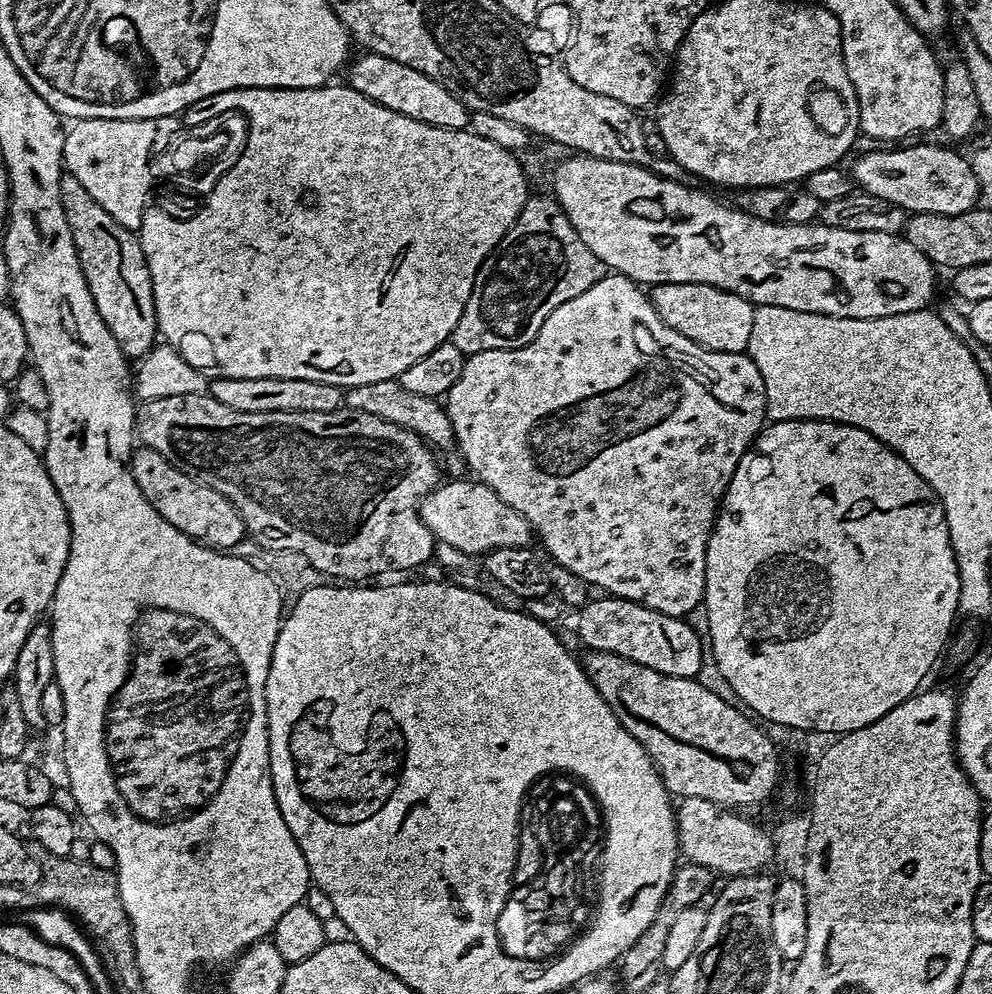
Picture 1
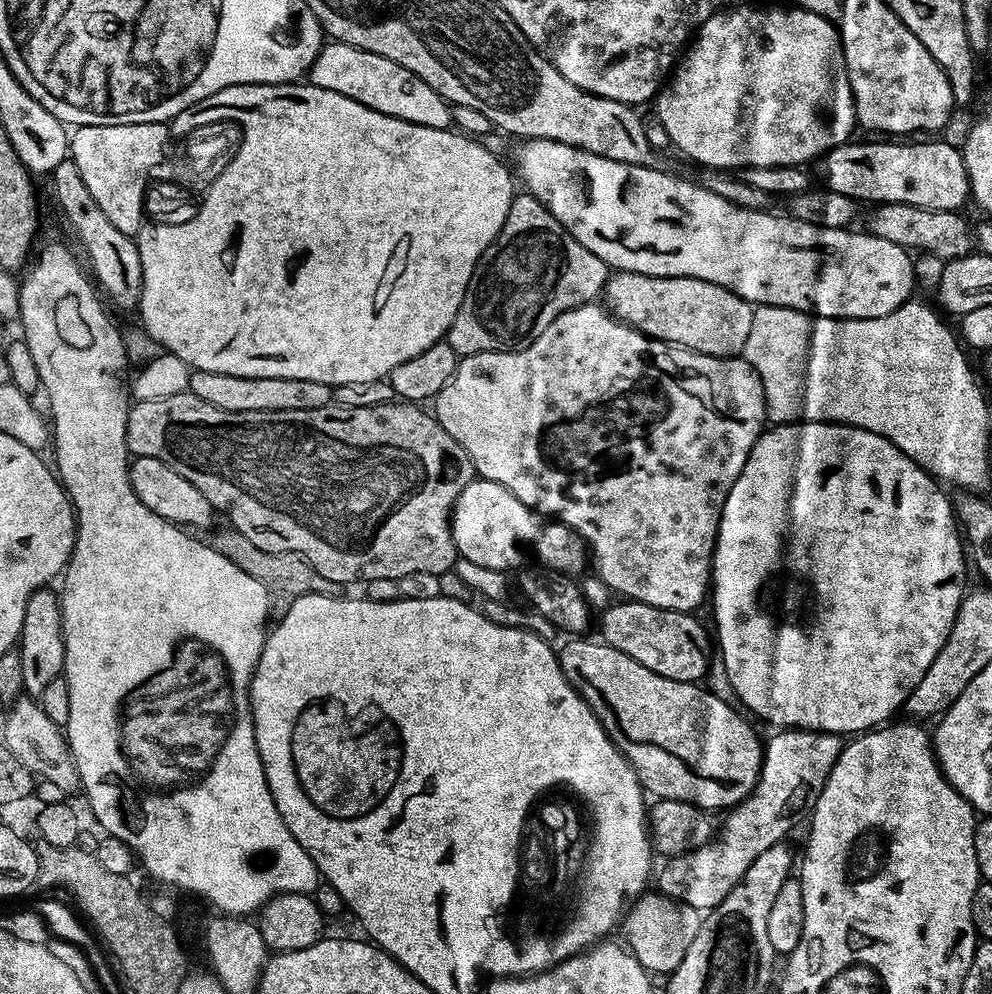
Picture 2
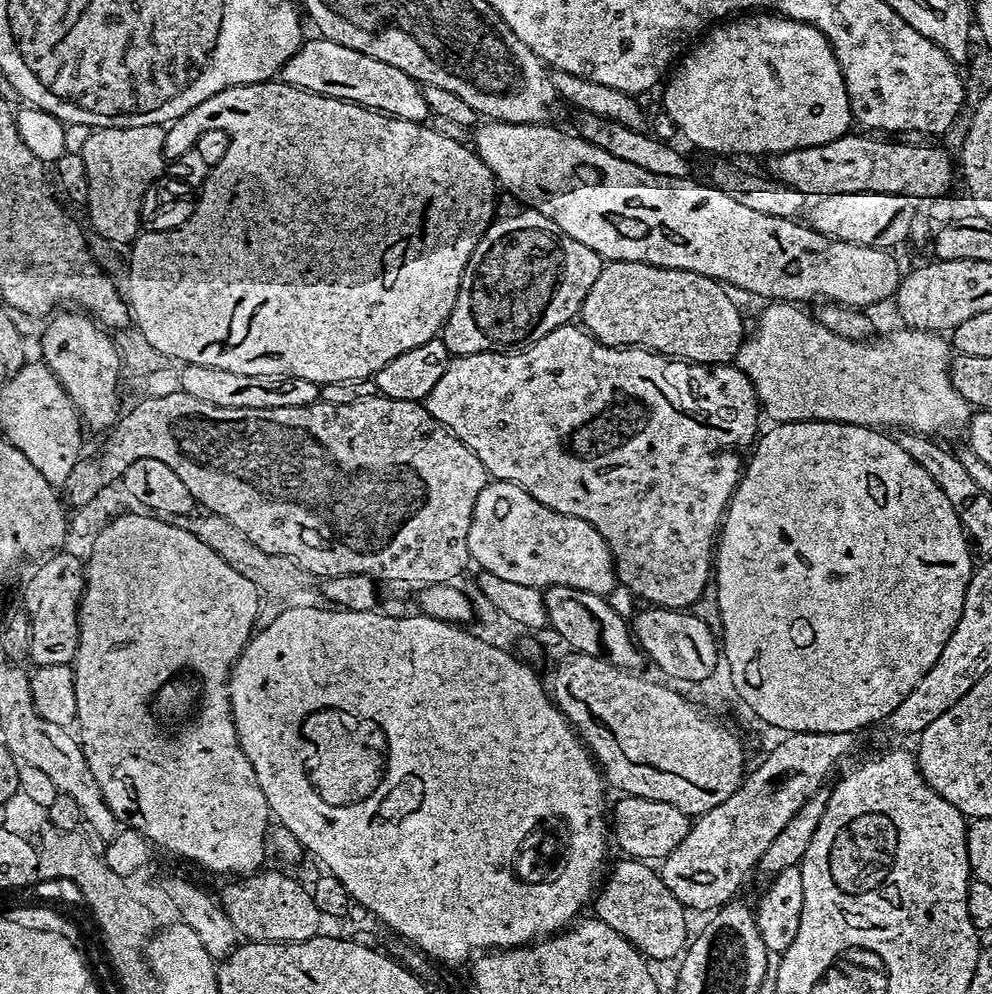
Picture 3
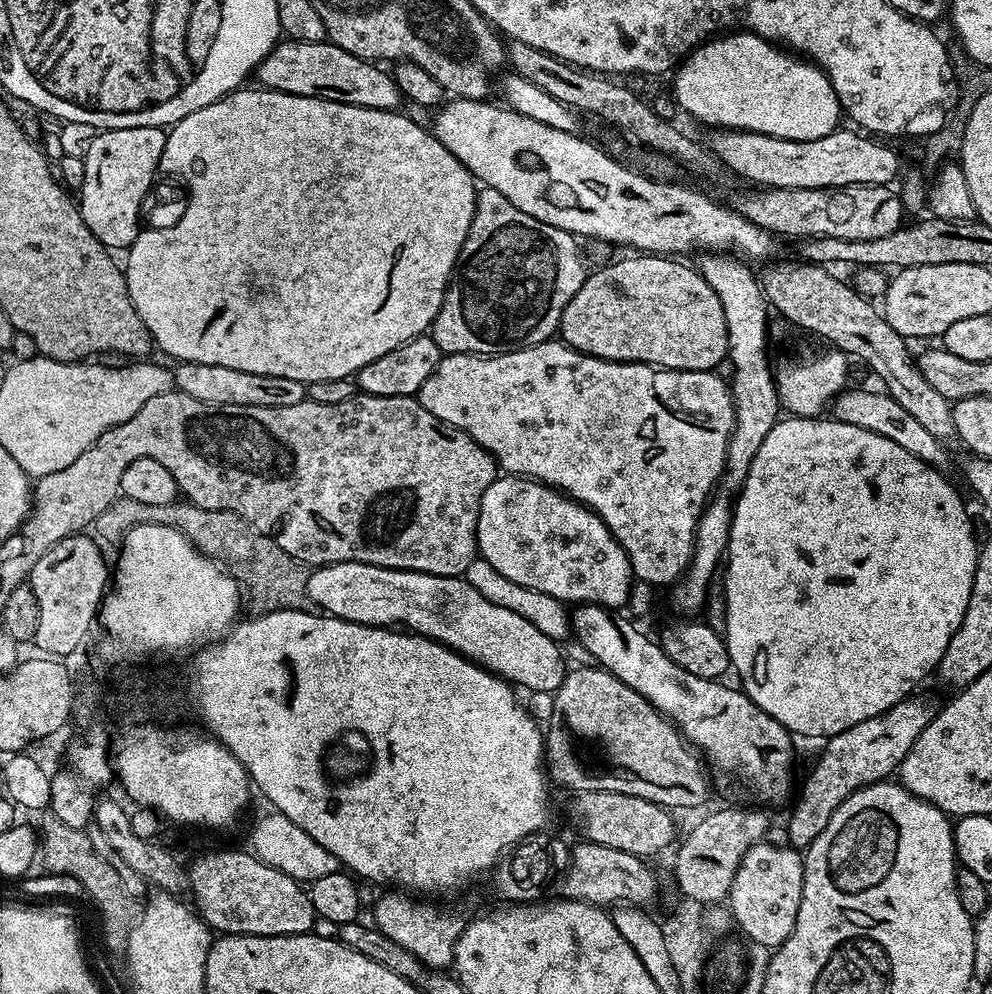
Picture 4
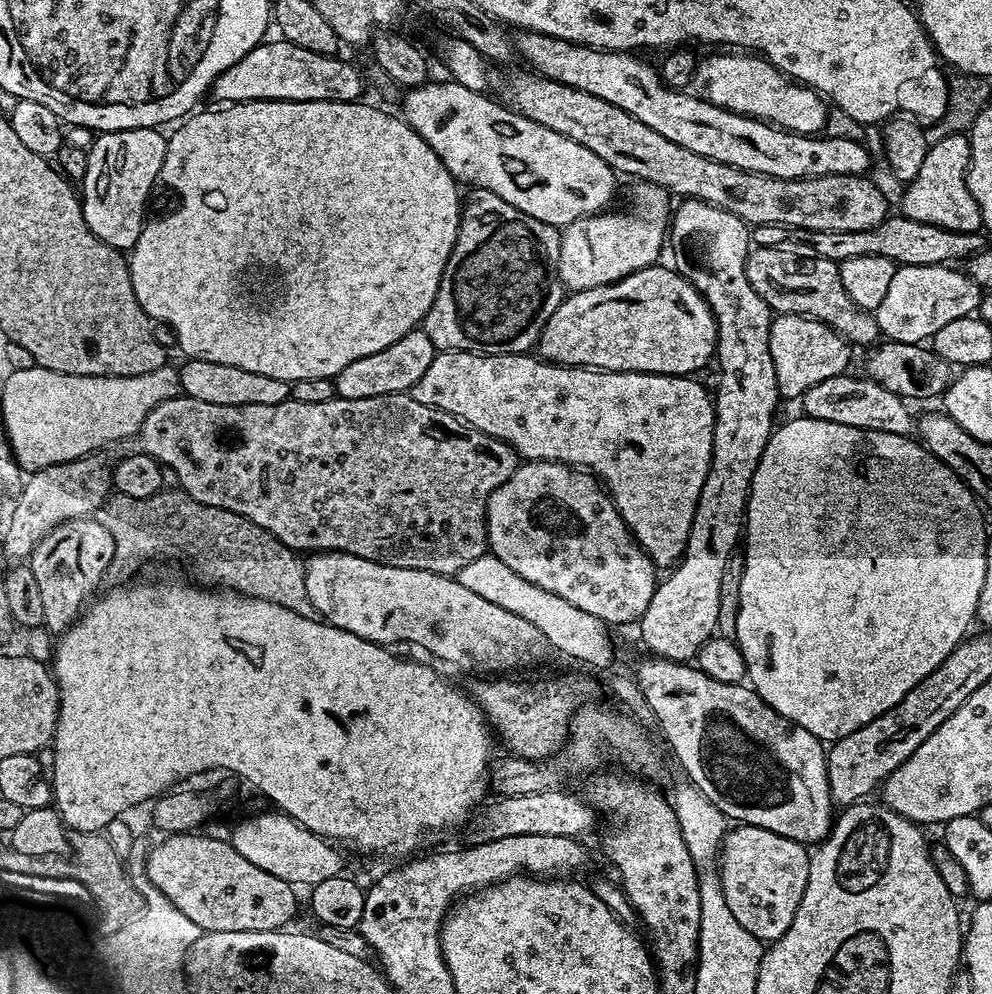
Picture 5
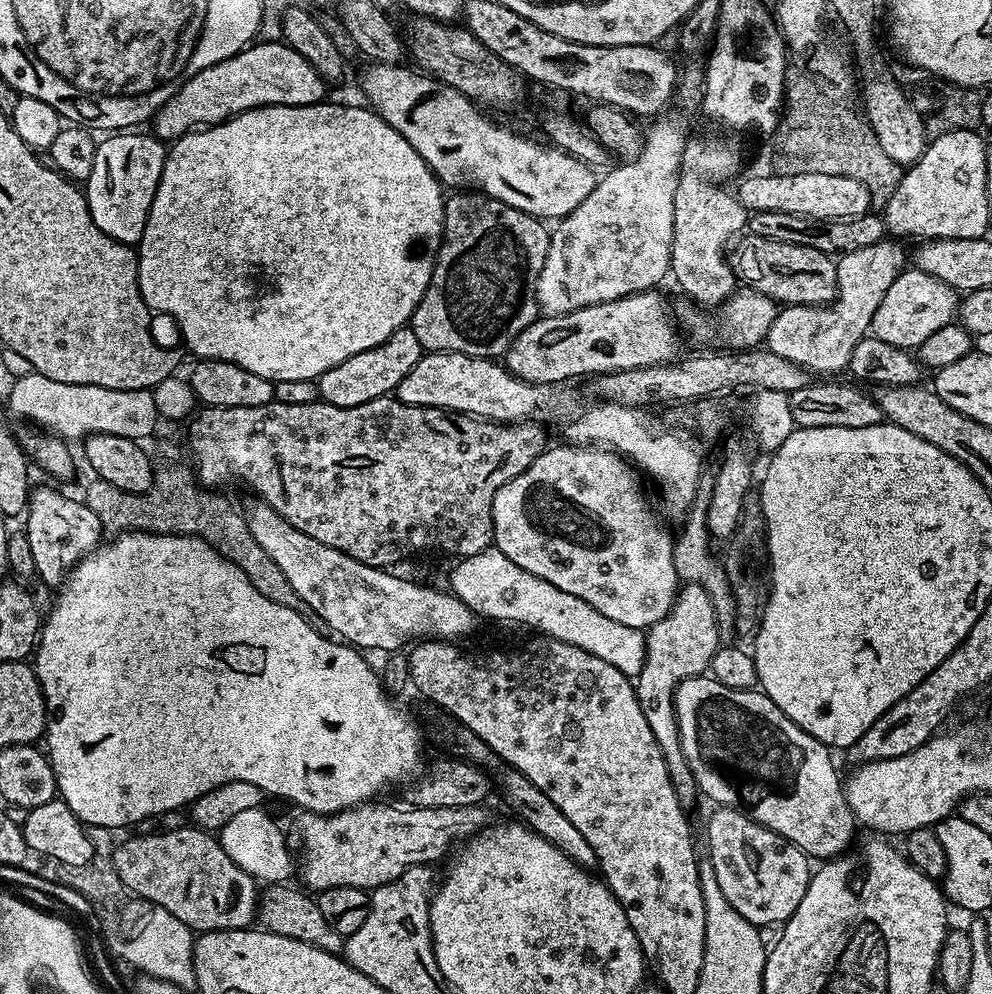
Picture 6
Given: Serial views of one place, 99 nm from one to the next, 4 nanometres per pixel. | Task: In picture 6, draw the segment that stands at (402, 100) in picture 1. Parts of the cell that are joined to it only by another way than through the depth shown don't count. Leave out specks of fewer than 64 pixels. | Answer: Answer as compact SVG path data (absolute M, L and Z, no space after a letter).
M256 42L217 64L206 66L206 70L195 72L194 78L187 80L183 86L165 102L154 116L155 135L165 142L175 141L201 126L221 124L231 116L249 112L255 108L268 108L272 104L298 106L299 104L318 104L325 99L326 83L318 71L301 54L296 53L284 42Z

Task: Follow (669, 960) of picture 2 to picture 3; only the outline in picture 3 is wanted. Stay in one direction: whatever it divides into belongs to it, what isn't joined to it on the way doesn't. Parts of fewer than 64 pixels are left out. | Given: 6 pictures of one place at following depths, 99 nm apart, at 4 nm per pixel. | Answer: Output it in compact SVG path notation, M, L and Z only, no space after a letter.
M620 858L616 869L610 872L594 896L595 919L606 922L610 930L618 930L618 934L622 934L622 938L631 942L649 961L675 961L685 951L690 940L689 913L684 904L678 902L674 894L670 894L670 886L662 882L659 871L651 863Z

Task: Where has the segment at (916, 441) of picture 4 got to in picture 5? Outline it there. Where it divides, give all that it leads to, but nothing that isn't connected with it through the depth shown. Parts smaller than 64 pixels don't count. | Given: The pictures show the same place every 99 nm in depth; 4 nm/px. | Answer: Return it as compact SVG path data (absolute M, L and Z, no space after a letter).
M845 374L826 378L826 382L818 382L818 386L810 386L802 397L803 415L811 420L822 422L838 422L842 426L854 426L862 430L874 430L886 434L898 434L899 436L912 436L914 432L914 416L907 408L905 397L886 390L878 382L867 378Z

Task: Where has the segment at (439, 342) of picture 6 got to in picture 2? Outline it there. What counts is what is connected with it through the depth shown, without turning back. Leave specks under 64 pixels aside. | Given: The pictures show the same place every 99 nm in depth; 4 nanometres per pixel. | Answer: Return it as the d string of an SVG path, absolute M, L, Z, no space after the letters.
M527 194L513 195L510 214L506 214L506 222L498 238L490 242L476 264L466 298L462 298L462 306L458 306L458 314L450 326L446 342L460 358L483 352L522 350L530 346L530 342L534 342L534 338L538 338L538 334L542 334L542 330L546 330L554 318L571 308L593 303L603 293L609 275L608 264L602 262L598 254L590 254L586 246L579 244L562 227L558 218L554 218L554 214L550 214L550 210L538 202L538 198Z

